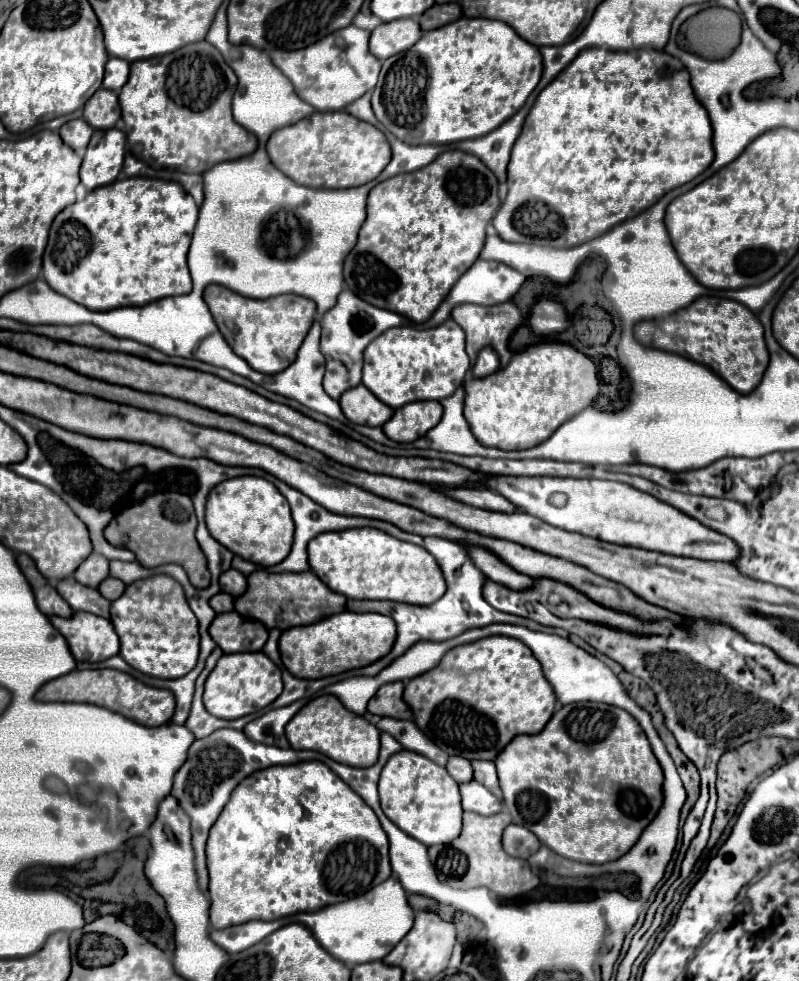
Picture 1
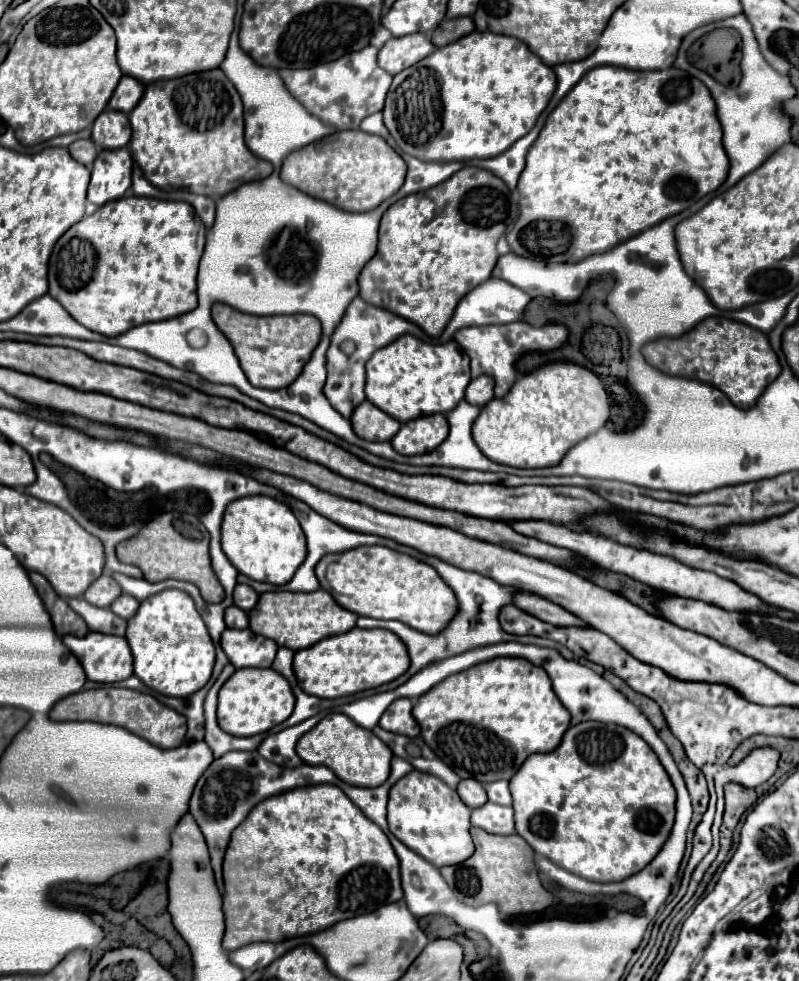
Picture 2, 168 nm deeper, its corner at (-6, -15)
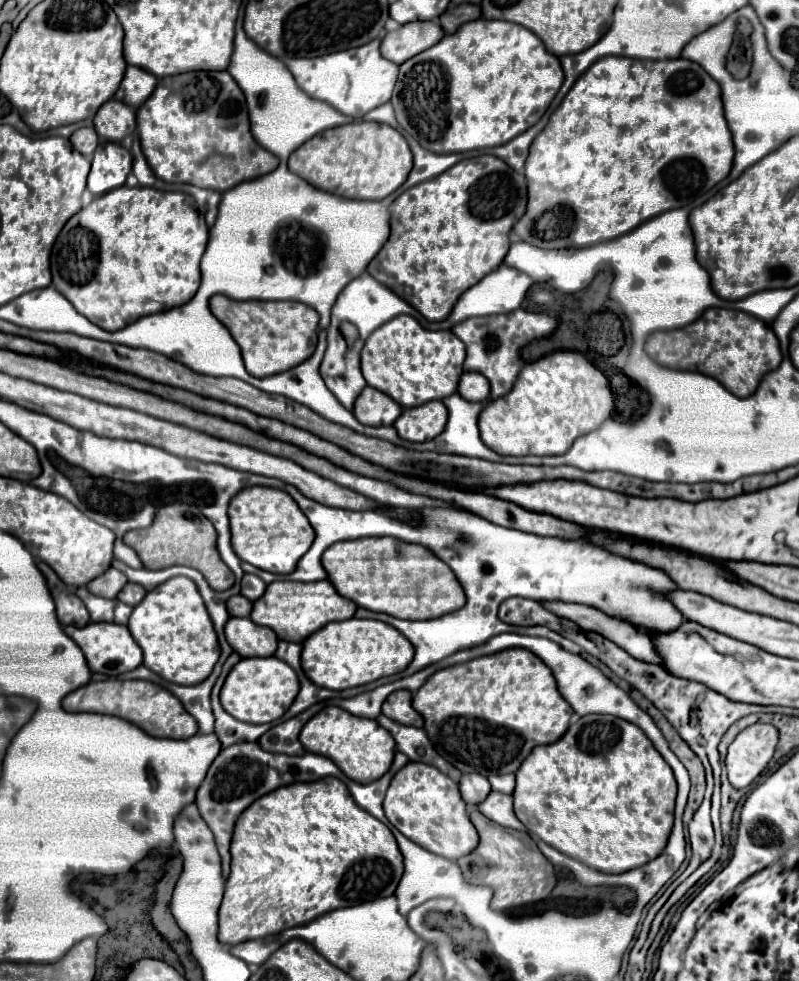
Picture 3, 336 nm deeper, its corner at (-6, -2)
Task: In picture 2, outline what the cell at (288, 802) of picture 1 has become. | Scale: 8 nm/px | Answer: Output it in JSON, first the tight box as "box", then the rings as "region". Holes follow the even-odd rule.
{"box":[222,785,402,951],"region":[[[312,785],[312,787],[300,787],[300,789],[292,789],[286,791],[282,795],[270,797],[262,803],[258,803],[250,815],[246,817],[244,823],[240,823],[230,839],[226,857],[224,857],[224,915],[226,915],[226,933],[222,939],[222,947],[226,951],[236,951],[238,947],[244,947],[248,943],[256,943],[256,941],[268,941],[268,943],[278,943],[284,939],[292,939],[292,937],[302,937],[302,935],[312,935],[318,933],[326,927],[332,927],[334,923],[342,921],[342,919],[350,919],[354,915],[364,915],[370,911],[376,911],[382,905],[388,903],[396,903],[402,899],[402,887],[400,887],[400,871],[398,871],[398,857],[388,841],[388,837],[382,833],[382,829],[372,823],[370,819],[366,819],[366,815],[362,815],[362,811],[350,803],[350,799],[346,799],[346,795],[342,793],[342,789],[338,789],[336,785]]]}

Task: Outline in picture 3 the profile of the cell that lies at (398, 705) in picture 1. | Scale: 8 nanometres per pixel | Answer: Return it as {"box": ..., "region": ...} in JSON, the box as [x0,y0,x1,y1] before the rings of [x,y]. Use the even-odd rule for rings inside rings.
{"box":[382,690,422,728],"region":[[[396,690],[392,692],[384,706],[382,706],[382,714],[386,714],[388,718],[392,718],[398,724],[406,724],[406,726],[418,726],[422,728],[422,716],[412,708],[412,692],[410,690]]]}

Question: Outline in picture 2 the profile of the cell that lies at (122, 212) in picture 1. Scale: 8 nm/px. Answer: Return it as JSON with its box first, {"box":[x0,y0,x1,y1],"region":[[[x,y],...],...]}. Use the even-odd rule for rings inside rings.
{"box":[50,197,206,337],"region":[[[122,197],[102,205],[94,215],[72,225],[56,243],[50,265],[50,295],[86,329],[116,337],[150,321],[164,321],[196,307],[196,273],[204,251],[206,227],[194,207],[182,201],[158,201],[150,197]]]}

